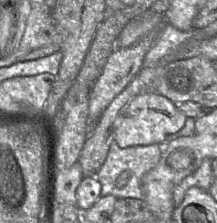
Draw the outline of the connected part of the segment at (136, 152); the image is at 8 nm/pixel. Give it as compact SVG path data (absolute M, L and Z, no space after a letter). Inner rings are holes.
M113 143L105 162L92 177L102 185L101 196L113 195L117 199L143 200L142 177L157 165L160 157L161 145L150 144L121 148ZM124 171L129 172L129 178L125 187L119 189L115 186L115 180Z

